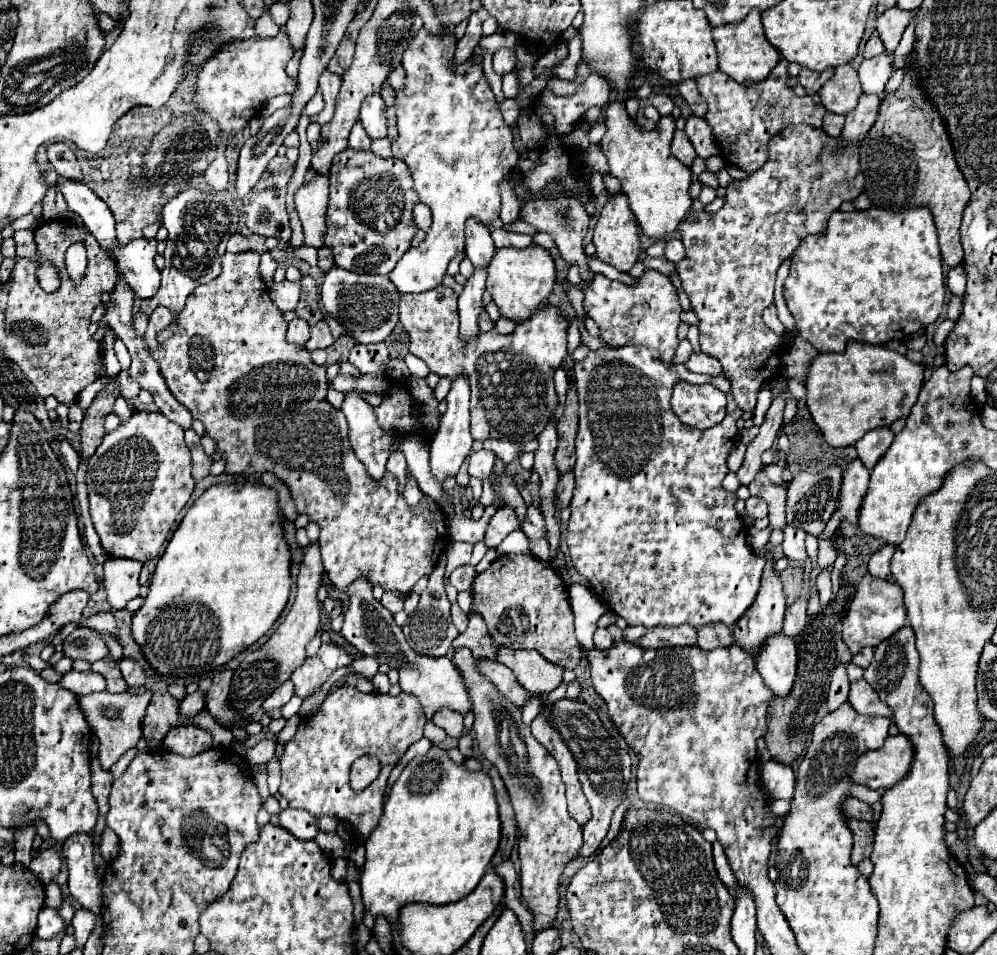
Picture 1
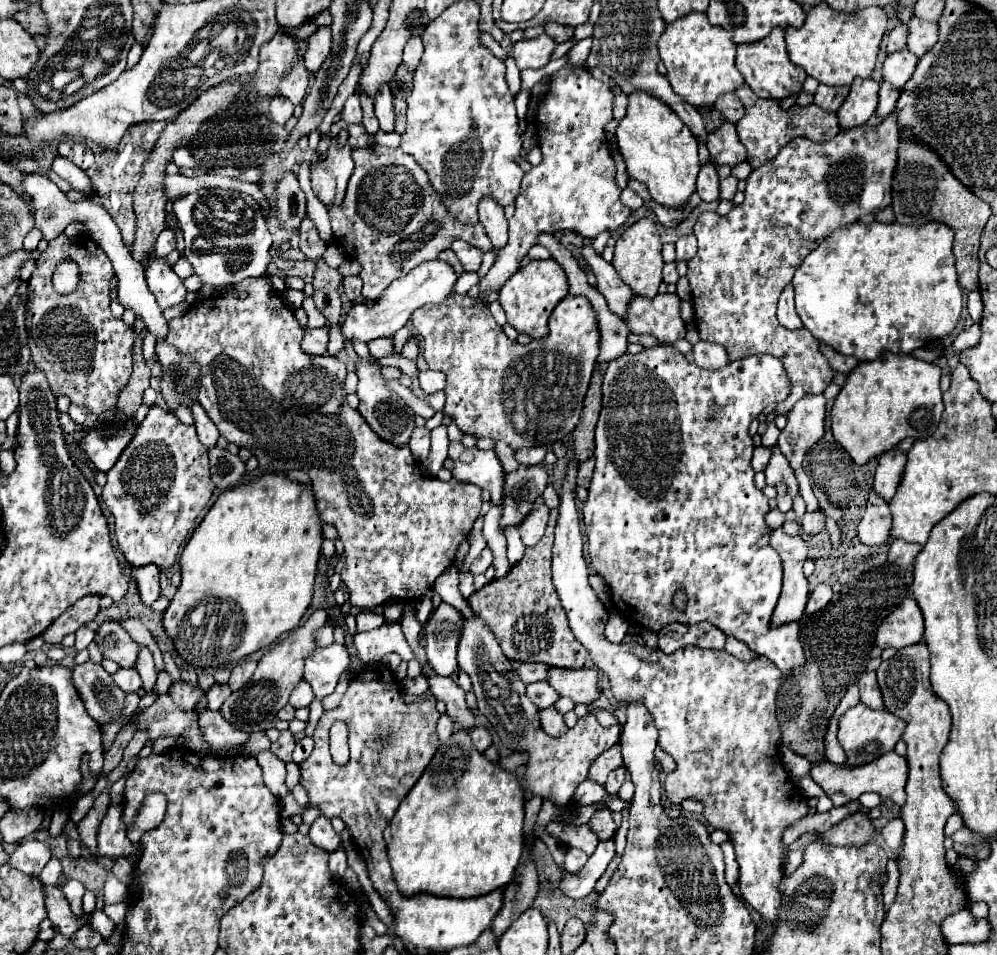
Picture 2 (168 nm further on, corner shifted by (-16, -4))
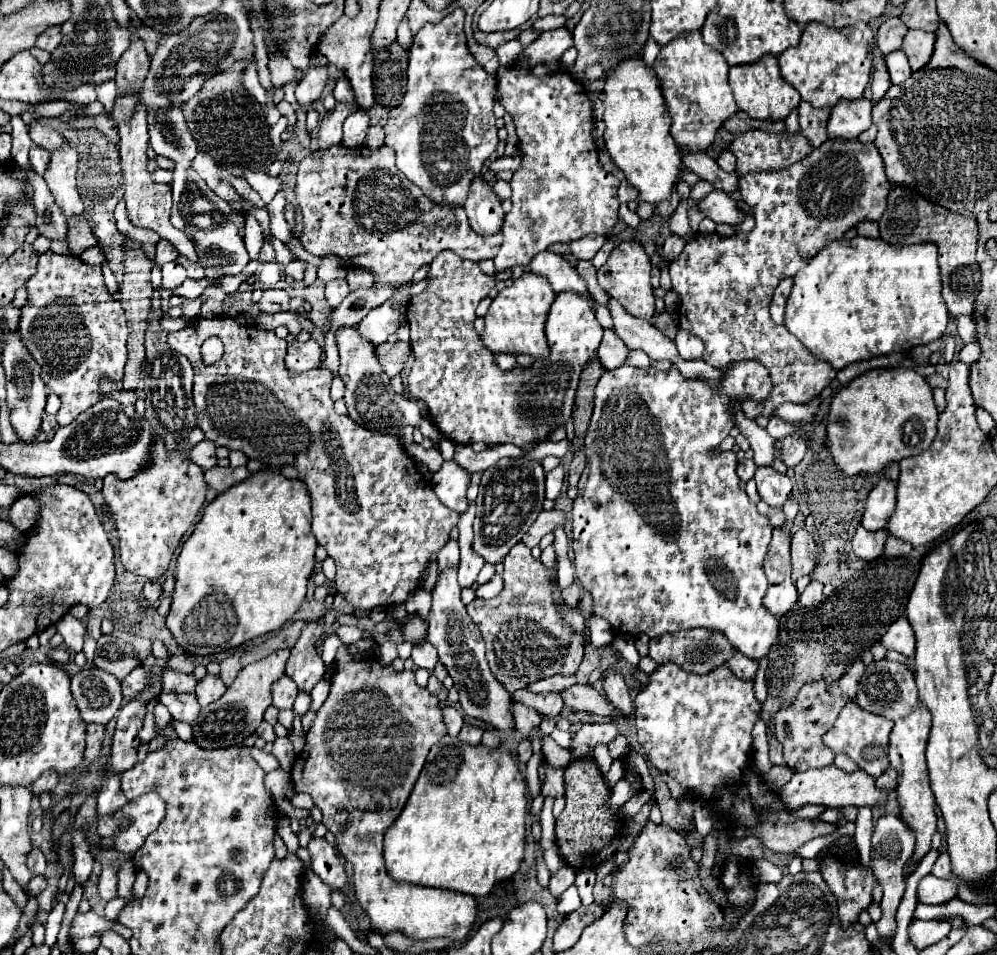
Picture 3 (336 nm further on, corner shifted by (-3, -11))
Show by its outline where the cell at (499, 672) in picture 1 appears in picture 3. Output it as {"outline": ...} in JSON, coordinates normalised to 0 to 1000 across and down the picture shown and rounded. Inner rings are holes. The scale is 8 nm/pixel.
{"outline":[[[523,721],[521,726],[515,726],[517,734],[525,734],[525,738],[533,738],[537,740],[543,749],[547,751],[559,751],[565,742],[565,732],[563,726],[533,726],[531,721]]]}

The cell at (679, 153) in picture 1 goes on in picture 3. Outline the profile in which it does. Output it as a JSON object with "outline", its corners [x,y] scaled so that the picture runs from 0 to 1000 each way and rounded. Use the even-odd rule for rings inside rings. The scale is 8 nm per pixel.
{"outline":[[[713,200],[699,217],[717,234],[741,236],[747,231],[747,223],[739,217],[739,210],[735,210],[729,202]]]}

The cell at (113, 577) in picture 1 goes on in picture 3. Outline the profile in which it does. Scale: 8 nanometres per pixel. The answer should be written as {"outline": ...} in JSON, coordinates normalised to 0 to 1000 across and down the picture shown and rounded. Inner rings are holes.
{"outline":[[[149,608],[149,610],[145,610],[145,617],[143,617],[143,623],[145,623],[145,627],[149,629],[149,631],[155,631],[159,625],[161,625],[161,610],[159,608]]]}

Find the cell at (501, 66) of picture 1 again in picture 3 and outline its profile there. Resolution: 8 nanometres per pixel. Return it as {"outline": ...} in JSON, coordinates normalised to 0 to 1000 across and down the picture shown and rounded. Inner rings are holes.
{"outline":[[[567,28],[547,32],[539,43],[535,43],[531,49],[525,51],[519,66],[523,66],[525,70],[535,70],[543,64],[561,62],[571,49],[575,49],[575,35],[573,32],[569,32]]]}

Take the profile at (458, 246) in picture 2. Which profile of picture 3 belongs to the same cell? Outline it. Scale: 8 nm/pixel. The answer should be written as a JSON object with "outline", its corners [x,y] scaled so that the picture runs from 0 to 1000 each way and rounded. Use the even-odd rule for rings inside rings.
{"outline":[[[440,265],[440,269],[436,269],[436,273],[432,275],[428,292],[428,303],[420,309],[414,309],[408,321],[412,365],[416,372],[416,382],[410,391],[408,405],[416,416],[428,422],[430,437],[438,445],[438,449],[456,464],[482,462],[486,466],[515,464],[523,468],[535,460],[553,455],[555,449],[565,445],[573,437],[575,416],[585,382],[599,368],[605,353],[605,342],[599,338],[595,315],[577,305],[561,307],[549,334],[549,357],[553,361],[553,372],[549,376],[539,376],[533,386],[519,384],[507,391],[501,386],[496,374],[488,370],[488,365],[484,365],[484,359],[480,359],[480,351],[474,345],[476,324],[480,315],[486,313],[496,301],[496,290],[482,286],[476,273],[456,269],[456,265]]]}

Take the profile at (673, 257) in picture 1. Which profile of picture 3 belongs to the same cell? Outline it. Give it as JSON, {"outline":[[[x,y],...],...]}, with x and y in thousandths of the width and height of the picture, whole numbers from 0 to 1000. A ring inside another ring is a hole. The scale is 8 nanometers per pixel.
{"outline":[[[673,246],[673,248],[667,250],[665,265],[667,265],[667,269],[669,269],[671,273],[675,273],[677,269],[681,269],[681,265],[685,263],[685,259],[687,259],[687,250],[683,250],[683,248],[679,248],[679,246]]]}

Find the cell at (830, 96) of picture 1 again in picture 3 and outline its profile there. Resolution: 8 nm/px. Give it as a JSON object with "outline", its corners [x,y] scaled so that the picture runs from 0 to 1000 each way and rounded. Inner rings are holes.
{"outline":[[[864,102],[862,106],[842,106],[834,114],[829,139],[831,146],[860,146],[874,133],[874,106]]]}

